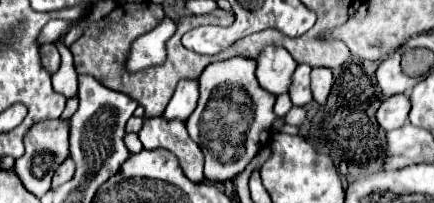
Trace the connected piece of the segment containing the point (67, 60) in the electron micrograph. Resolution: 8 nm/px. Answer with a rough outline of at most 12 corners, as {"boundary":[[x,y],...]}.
{"boundary":[[56,43],[62,63],[52,75],[54,91],[74,97],[78,91],[78,73],[72,53]]}

